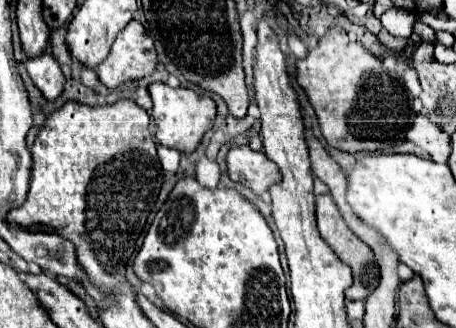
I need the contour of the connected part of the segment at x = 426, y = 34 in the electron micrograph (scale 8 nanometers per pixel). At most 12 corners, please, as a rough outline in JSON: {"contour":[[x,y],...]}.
{"contour":[[415,22],[413,32],[421,36],[425,42],[435,40],[433,28]]}

